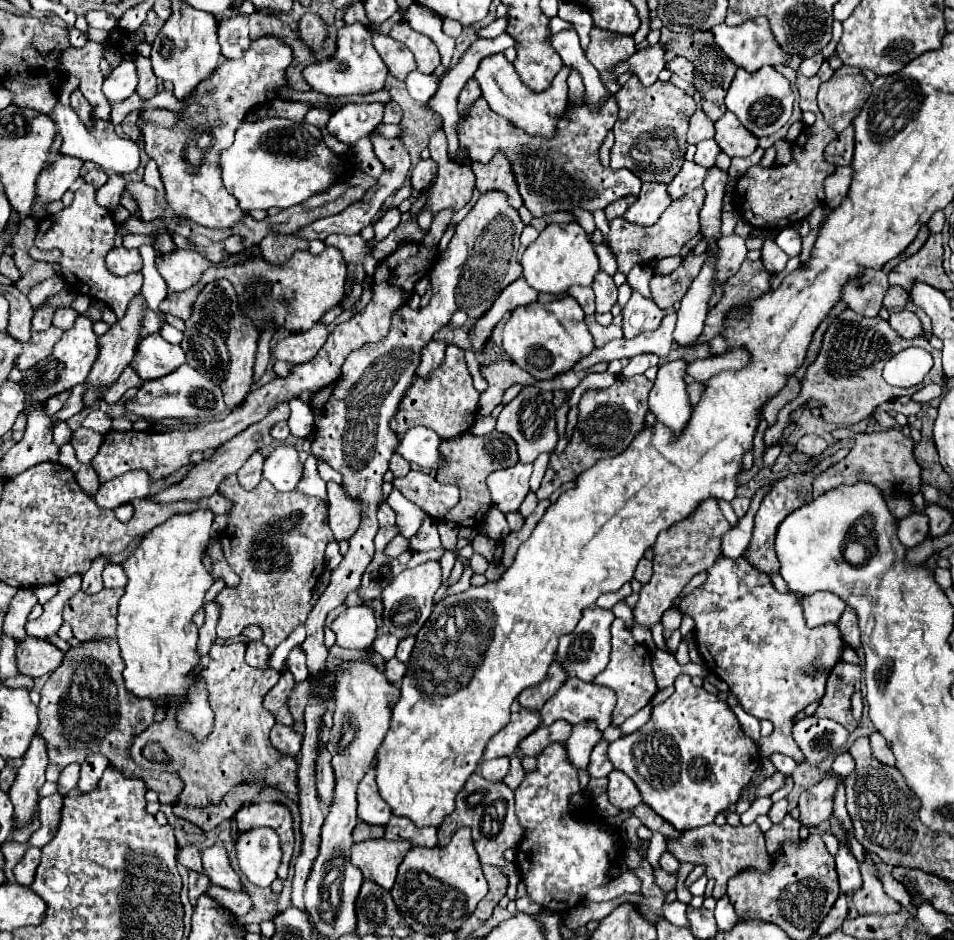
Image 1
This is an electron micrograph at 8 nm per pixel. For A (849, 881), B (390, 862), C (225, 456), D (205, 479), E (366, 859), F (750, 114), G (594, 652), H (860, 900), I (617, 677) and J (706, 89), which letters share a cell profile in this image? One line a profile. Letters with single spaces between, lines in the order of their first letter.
A
B E
C D
F
G
H
I
J

